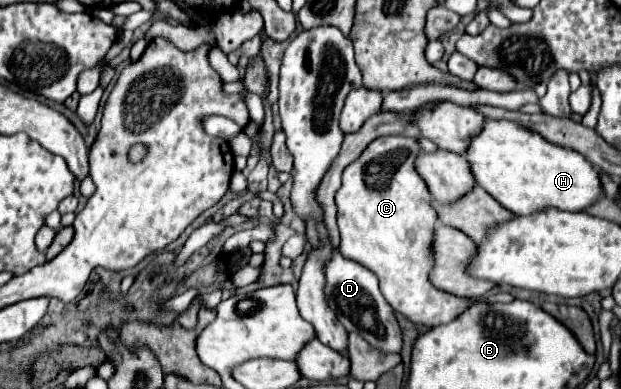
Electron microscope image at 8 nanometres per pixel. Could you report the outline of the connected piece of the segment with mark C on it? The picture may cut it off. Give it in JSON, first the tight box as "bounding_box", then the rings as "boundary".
{"bounding_box":[336,135,514,327],"boundary":[[[386,135],[372,141],[366,151],[344,169],[342,187],[336,193],[338,199],[338,229],[340,229],[340,247],[338,251],[346,259],[354,259],[372,273],[378,275],[380,291],[384,299],[392,305],[394,311],[402,313],[410,323],[422,327],[436,327],[454,321],[474,303],[510,303],[514,297],[510,293],[486,295],[480,299],[466,299],[446,293],[432,285],[430,271],[434,269],[434,233],[438,225],[438,211],[432,207],[432,195],[426,181],[414,167],[414,159],[420,155],[420,141],[414,135]]]}

